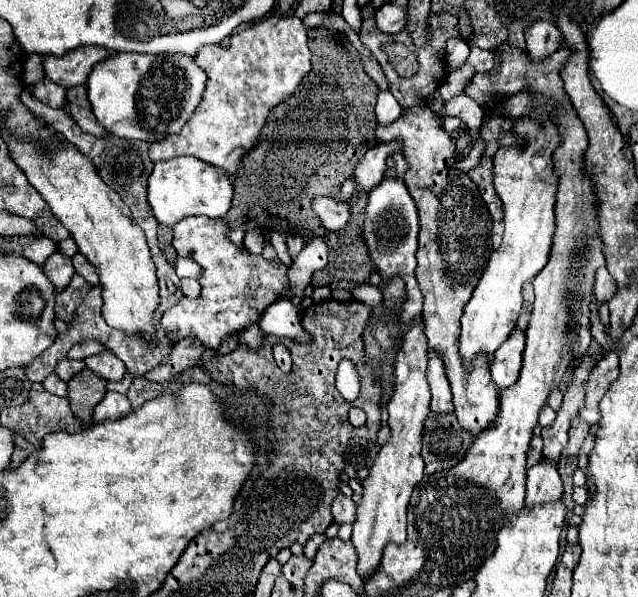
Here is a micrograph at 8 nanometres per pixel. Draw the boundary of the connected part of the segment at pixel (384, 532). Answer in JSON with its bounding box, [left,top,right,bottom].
[350,324,430,578]

